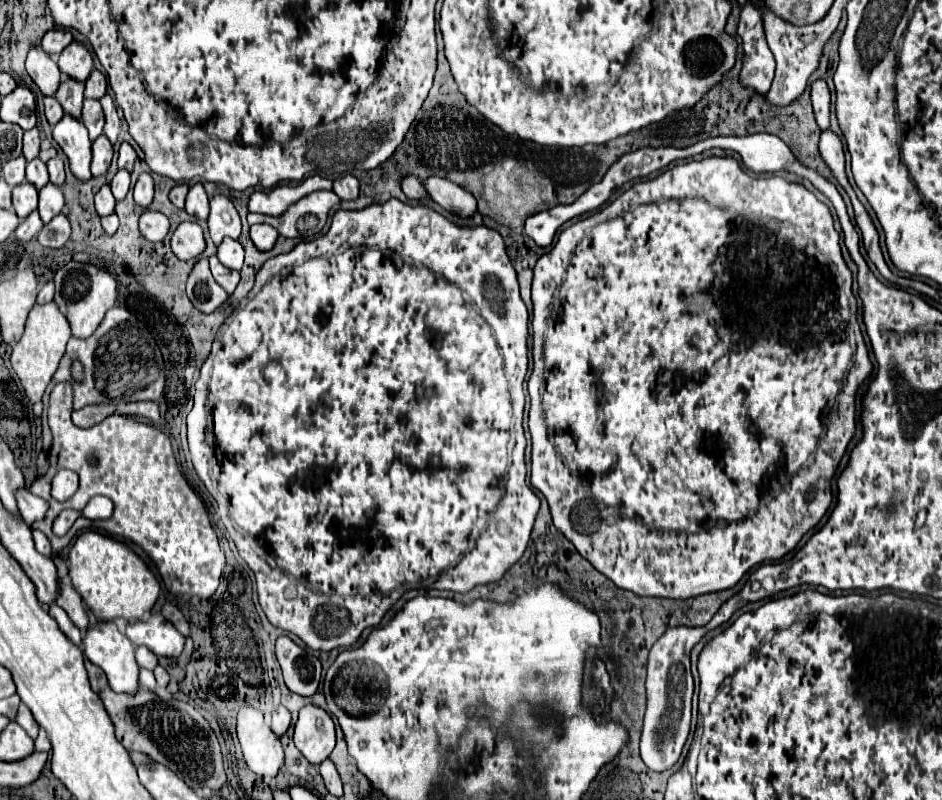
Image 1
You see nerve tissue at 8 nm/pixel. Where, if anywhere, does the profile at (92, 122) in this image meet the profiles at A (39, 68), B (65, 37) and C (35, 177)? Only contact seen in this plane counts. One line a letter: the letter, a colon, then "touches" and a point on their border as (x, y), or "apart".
A: apart
B: apart
C: apart

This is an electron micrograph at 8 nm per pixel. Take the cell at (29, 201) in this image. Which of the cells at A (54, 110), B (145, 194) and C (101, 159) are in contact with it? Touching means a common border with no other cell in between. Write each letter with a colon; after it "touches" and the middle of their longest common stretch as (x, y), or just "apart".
A: apart
B: apart
C: apart

